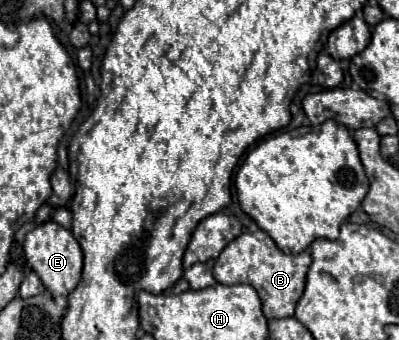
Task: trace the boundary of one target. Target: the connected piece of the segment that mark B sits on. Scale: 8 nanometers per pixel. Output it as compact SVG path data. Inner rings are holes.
M264 231L242 233L232 243L228 243L226 249L220 253L220 257L216 259L214 279L222 285L238 285L238 283L252 285L262 299L266 319L282 319L294 315L296 303L306 287L306 273L310 263L312 255L308 251L302 251L298 255L286 255Z

